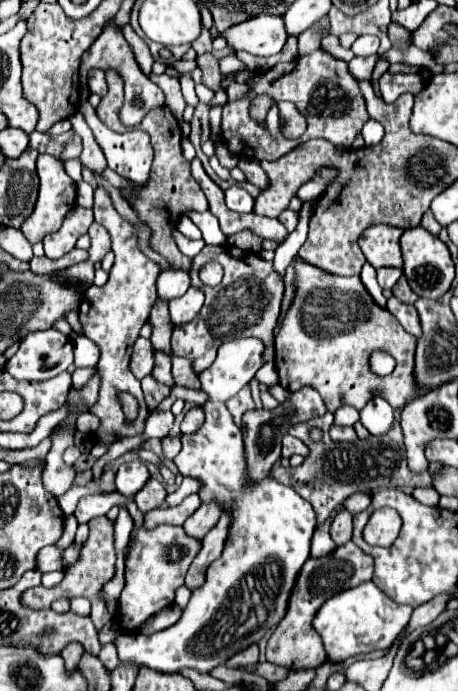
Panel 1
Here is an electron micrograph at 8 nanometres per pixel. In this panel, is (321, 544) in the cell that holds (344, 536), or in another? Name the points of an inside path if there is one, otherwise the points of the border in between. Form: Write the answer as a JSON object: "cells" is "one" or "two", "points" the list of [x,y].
{"cells":"two","points":[[336,547],[335,542],[333,542],[332,538],[330,537],[330,527],[332,521],[346,509]]}

